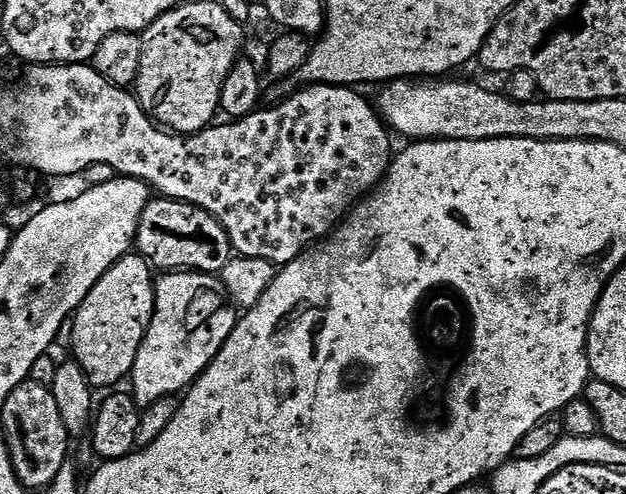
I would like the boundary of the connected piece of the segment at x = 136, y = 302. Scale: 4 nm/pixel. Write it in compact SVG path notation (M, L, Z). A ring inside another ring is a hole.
M138 255L122 257L120 261L113 263L113 267L109 267L109 271L105 271L105 275L101 275L99 282L89 291L89 295L85 295L82 305L75 310L69 325L71 349L75 352L72 353L73 359L85 371L91 386L115 385L122 377L123 380L130 378L131 368L137 359L137 351L153 319L155 282L153 270L144 257Z

